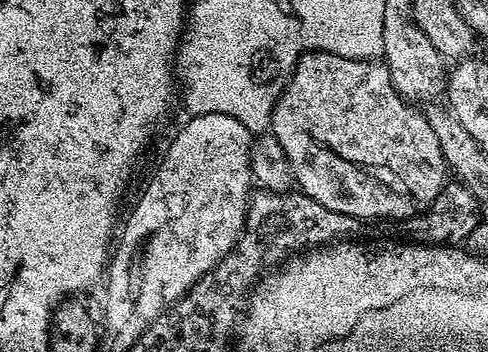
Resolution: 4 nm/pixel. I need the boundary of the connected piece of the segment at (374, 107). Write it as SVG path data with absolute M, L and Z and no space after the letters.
M303 52L296 62L294 73L286 81L286 89L282 91L281 98L276 102L274 112L270 116L269 131L278 139L280 146L284 146L284 154L294 172L293 183L305 196L320 202L320 206L328 206L328 210L336 210L336 214L348 214L363 222L369 222L369 220L405 222L425 212L448 183L448 167L444 154L441 153L440 142L436 138L436 133L432 130L432 126L429 125L425 115L421 111L418 113L414 108L417 107L407 103L401 94L394 89L394 83L385 63L378 60L353 60L352 58L337 56L331 52Z

